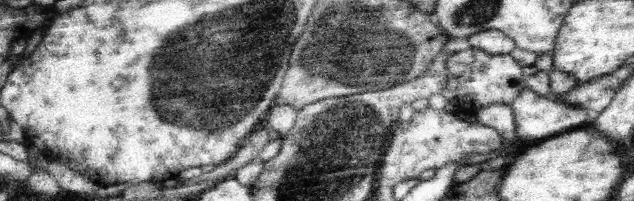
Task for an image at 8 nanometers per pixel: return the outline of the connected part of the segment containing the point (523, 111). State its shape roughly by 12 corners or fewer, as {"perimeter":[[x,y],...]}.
{"perimeter":[[538,96],[512,102],[518,142],[544,140],[591,117],[583,106]]}

